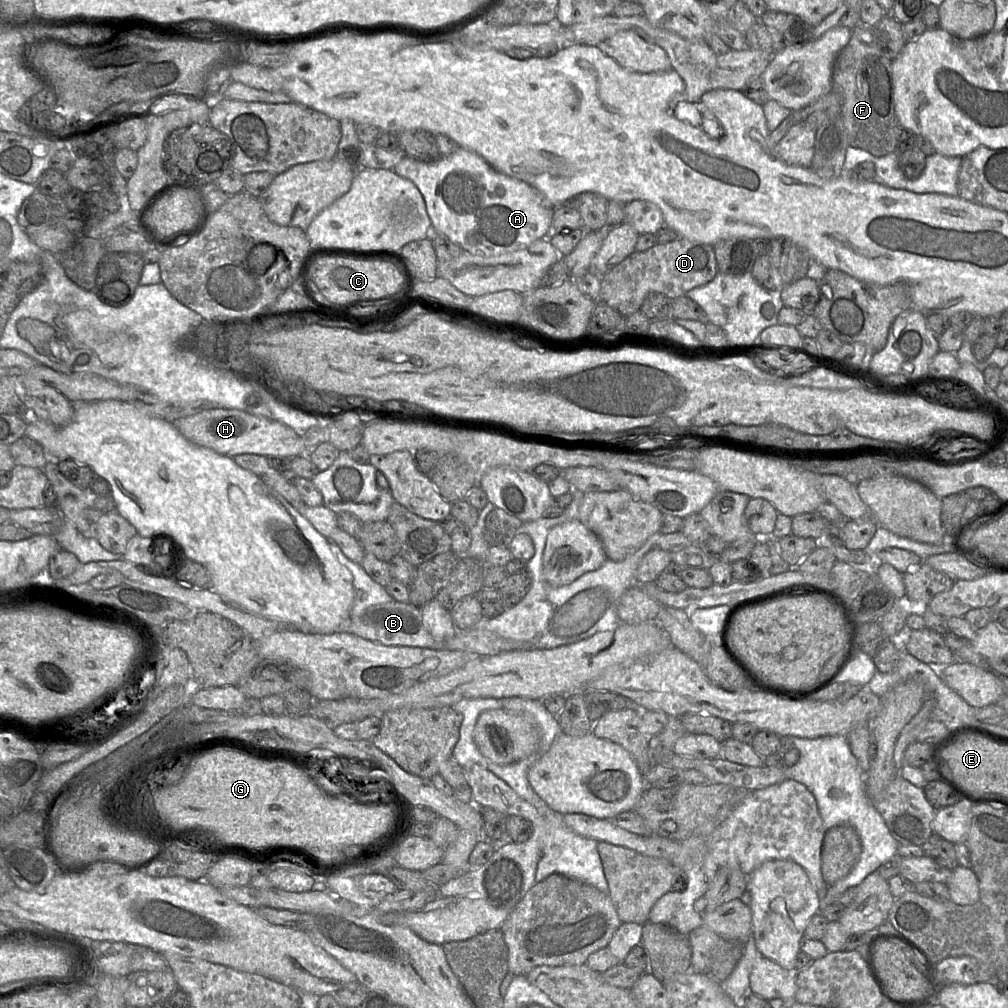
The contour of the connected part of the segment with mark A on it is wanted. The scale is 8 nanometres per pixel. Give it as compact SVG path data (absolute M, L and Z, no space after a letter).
M463 147L432 162L404 156L393 170L412 181L421 192L434 232L446 236L470 254L494 256L514 252L551 233L555 207L548 205L542 195L528 183L503 174L480 155Z

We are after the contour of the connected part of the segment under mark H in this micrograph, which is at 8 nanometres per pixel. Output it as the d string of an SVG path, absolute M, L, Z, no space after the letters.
M209 409L178 420L175 426L190 442L232 458L240 454L286 458L308 455L303 438L293 429L279 421L244 410Z

